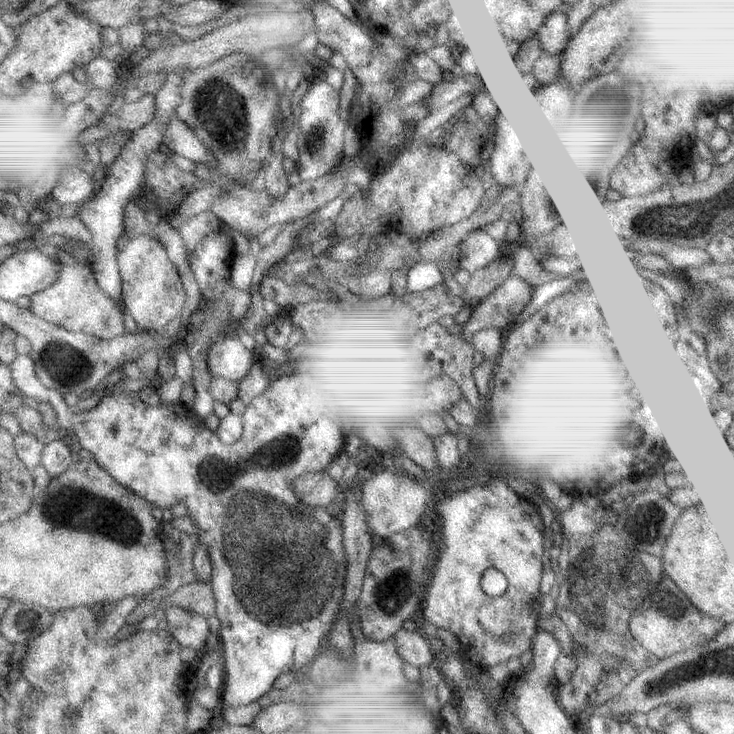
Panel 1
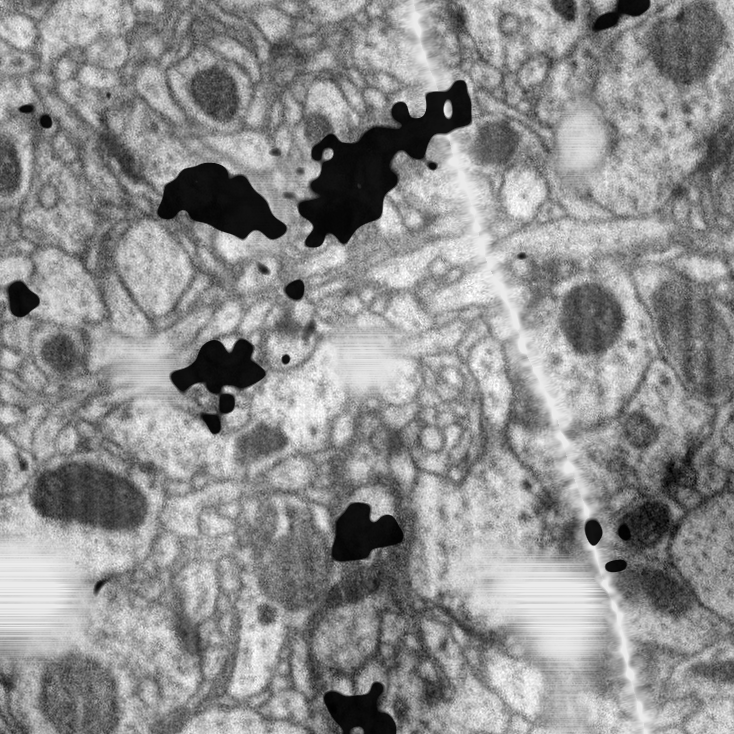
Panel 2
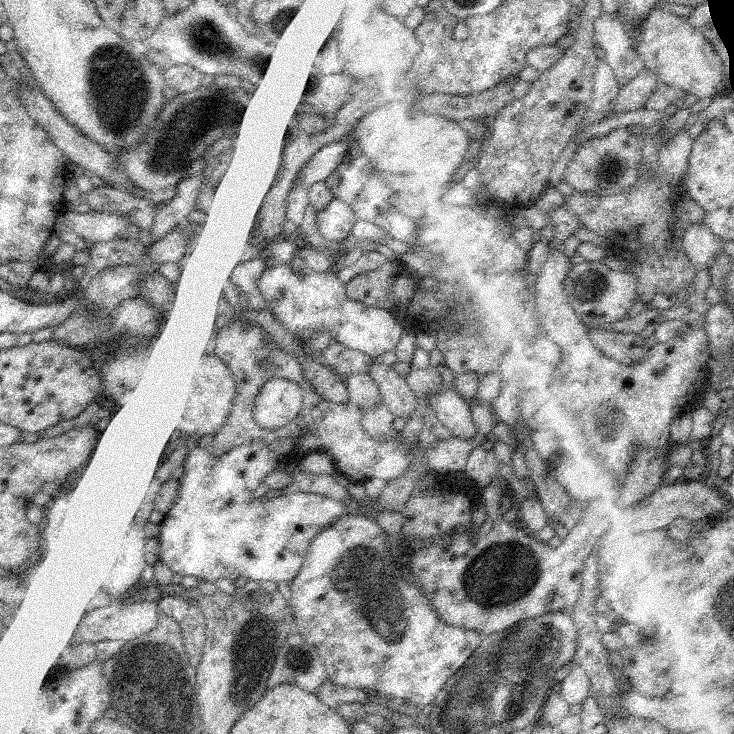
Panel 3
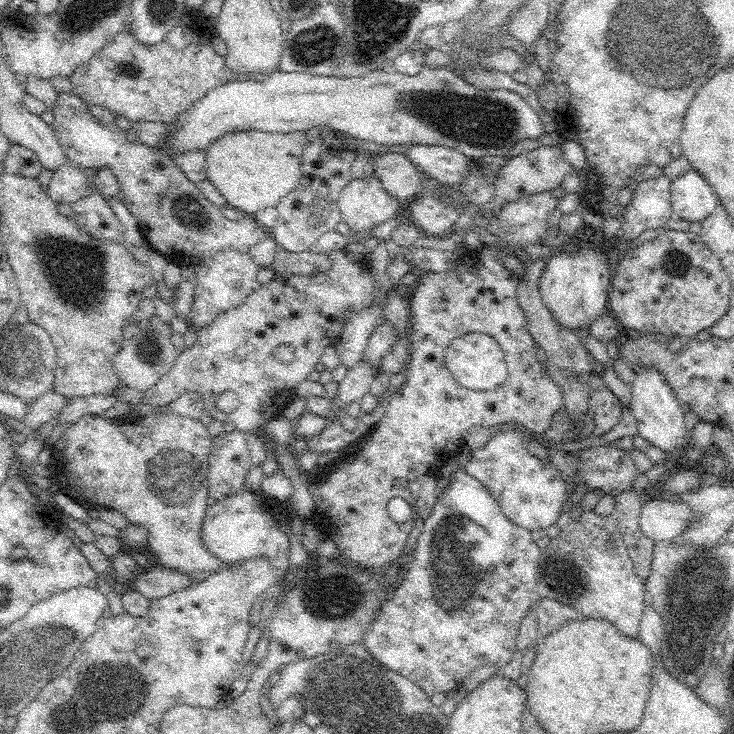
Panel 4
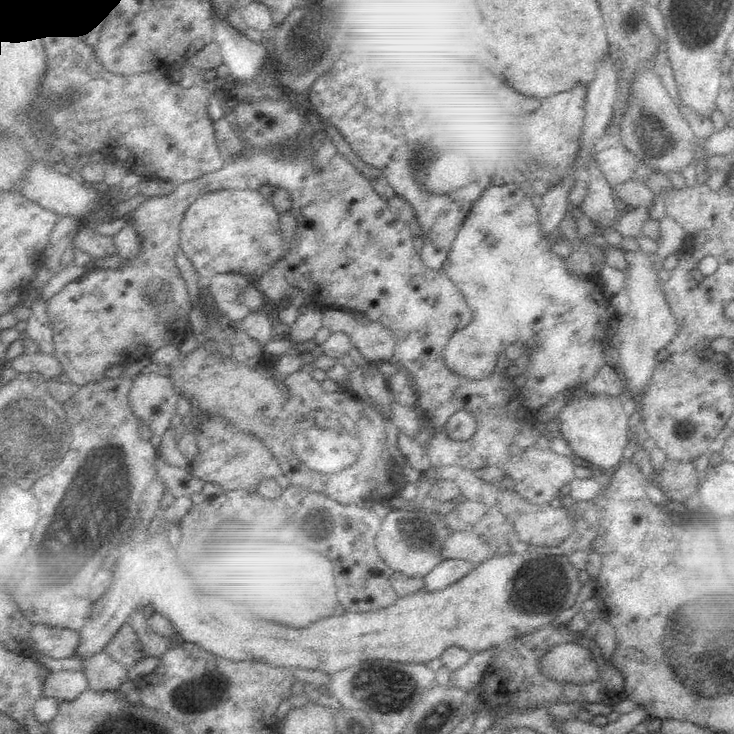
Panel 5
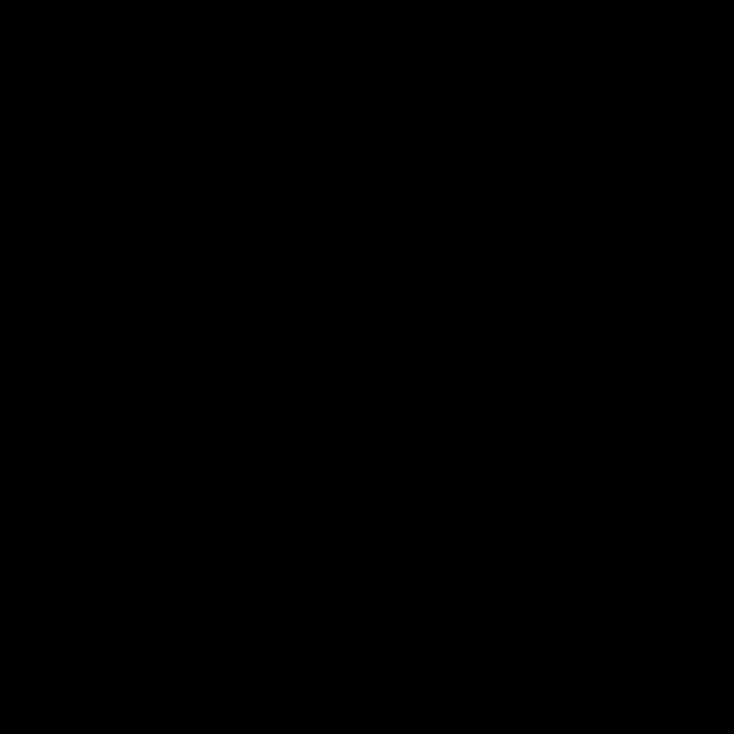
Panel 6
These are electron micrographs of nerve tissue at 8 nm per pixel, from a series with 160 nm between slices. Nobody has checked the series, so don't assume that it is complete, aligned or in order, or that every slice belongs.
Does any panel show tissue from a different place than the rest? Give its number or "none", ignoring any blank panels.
none

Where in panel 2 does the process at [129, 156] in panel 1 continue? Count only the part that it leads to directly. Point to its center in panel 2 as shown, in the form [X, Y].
[125, 319]

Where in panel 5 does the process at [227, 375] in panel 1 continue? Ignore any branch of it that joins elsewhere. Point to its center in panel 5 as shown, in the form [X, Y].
[410, 541]

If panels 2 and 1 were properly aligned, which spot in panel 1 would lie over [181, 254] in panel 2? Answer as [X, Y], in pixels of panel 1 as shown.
[176, 267]

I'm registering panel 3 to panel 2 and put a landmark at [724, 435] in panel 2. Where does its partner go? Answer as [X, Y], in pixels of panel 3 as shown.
[411, 727]

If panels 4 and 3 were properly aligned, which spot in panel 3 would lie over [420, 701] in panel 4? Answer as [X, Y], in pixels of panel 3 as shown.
[453, 701]

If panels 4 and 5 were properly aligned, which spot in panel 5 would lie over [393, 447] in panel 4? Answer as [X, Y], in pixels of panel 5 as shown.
[378, 283]

